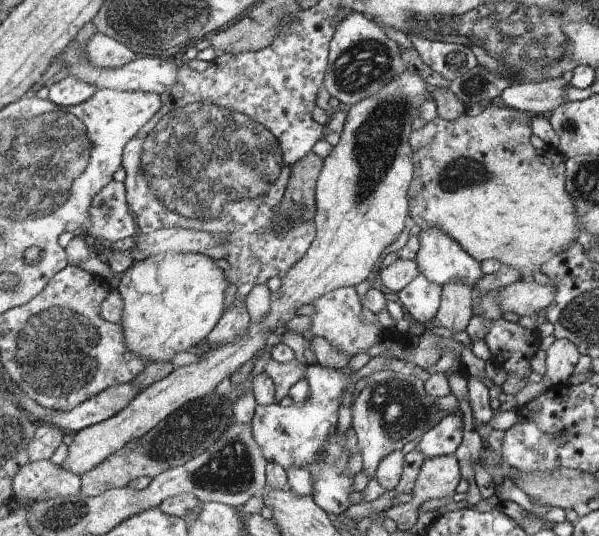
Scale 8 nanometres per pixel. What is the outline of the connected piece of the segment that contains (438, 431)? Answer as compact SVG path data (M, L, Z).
M450 413L423 435L417 449L422 452L424 459L456 453L464 437L462 418L462 415Z

